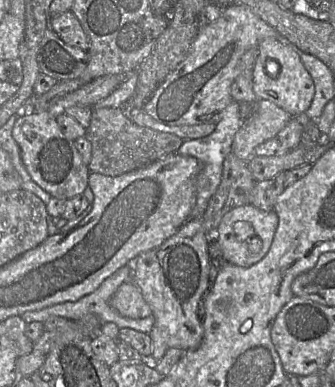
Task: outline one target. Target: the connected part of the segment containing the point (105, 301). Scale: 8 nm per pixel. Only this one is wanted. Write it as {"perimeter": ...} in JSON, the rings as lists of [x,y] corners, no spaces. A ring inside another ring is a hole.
{"perimeter":[[[129,261],[127,265],[119,268],[112,275],[107,277],[96,290],[83,296],[79,300],[75,302],[68,301],[68,302],[56,304],[56,305],[49,306],[37,311],[28,311],[23,313],[21,317],[28,324],[33,321],[44,323],[49,317],[52,317],[52,316],[61,316],[70,320],[77,320],[91,313],[96,315],[99,319],[101,319],[102,322],[115,323],[120,329],[131,328],[131,329],[149,334],[155,323],[155,319],[152,314],[148,317],[144,317],[140,319],[131,319],[131,318],[121,316],[116,310],[114,310],[109,305],[109,300],[111,296],[116,292],[118,287],[122,283],[132,280],[132,273],[133,273],[133,263],[130,263]]]}

